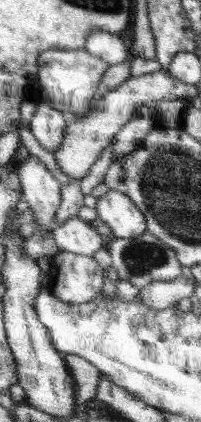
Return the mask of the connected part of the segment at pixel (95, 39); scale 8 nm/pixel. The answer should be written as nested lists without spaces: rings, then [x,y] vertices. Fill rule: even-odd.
[[[95,28],[88,33],[83,51],[101,58],[109,65],[121,63],[130,54],[125,43],[119,36],[104,32],[99,28]]]

